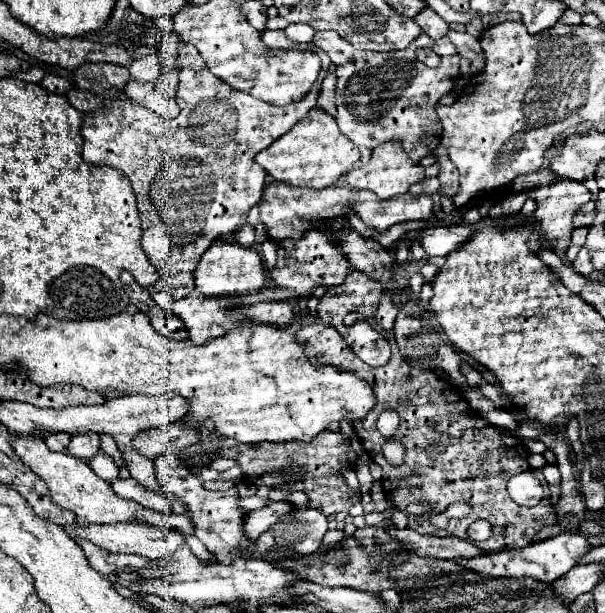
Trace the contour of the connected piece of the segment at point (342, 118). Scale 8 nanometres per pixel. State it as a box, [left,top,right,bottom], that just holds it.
[313,31,459,163]

